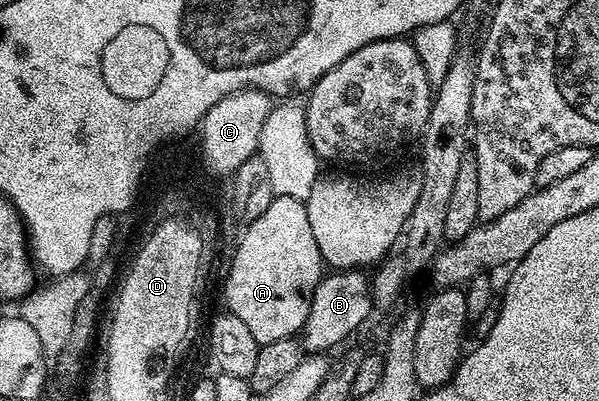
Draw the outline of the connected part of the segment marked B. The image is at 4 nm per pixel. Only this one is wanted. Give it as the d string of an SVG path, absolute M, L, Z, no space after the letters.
M336 270L321 279L319 286L312 291L312 309L308 311L308 320L302 329L305 353L327 353L327 348L338 347L351 332L363 326L364 319L374 312L368 293L369 283L369 277L360 270Z

